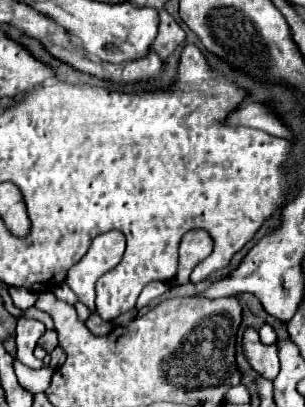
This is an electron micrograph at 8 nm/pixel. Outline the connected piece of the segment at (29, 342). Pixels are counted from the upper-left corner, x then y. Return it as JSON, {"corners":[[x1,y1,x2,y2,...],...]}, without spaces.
{"corners":[[25,316,17,318,17,358,29,368,40,369,45,366,42,360,29,358,29,350,35,348,37,340,45,334,45,330,47,330,45,324,39,320]]}

